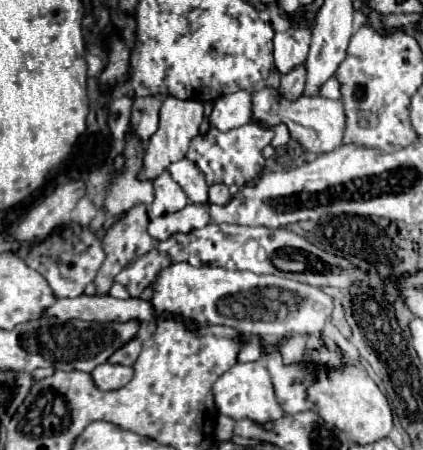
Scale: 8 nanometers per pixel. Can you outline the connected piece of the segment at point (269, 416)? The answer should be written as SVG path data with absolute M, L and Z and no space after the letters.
M258 361L236 363L234 367L230 367L222 377L218 377L218 381L212 387L212 393L214 393L218 413L228 415L232 419L252 419L252 421L258 421L258 423L262 423L264 427L270 429L272 421L284 417L282 407L278 405L276 395L274 395L270 373Z

